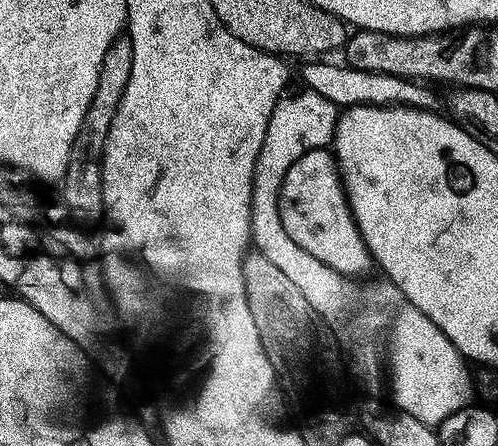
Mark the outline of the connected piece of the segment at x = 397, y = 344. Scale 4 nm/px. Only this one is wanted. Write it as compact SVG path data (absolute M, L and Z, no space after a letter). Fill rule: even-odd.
M303 89L303 92L289 96L282 96L276 103L275 111L271 111L271 123L267 123L267 135L263 135L263 147L259 147L259 159L255 163L251 191L252 248L267 255L267 259L271 259L271 263L275 263L275 267L279 267L279 271L283 271L283 275L287 275L287 279L291 279L291 283L299 287L299 292L307 298L307 303L311 303L313 310L324 319L347 357L349 352L354 367L361 372L362 379L371 388L377 389L384 383L385 372L389 369L389 393L393 396L394 403L398 405L396 408L407 415L415 415L415 419L419 419L424 425L440 426L441 421L447 419L447 415L470 404L472 397L469 396L474 396L475 393L471 369L470 373L468 369L470 366L466 358L462 357L451 343L451 339L447 339L447 335L443 335L443 331L439 331L439 327L435 327L435 323L431 323L431 319L427 319L427 315L423 315L423 311L419 311L415 303L407 300L395 288L392 281L380 279L381 281L375 282L374 285L361 285L365 283L345 277L339 271L319 263L315 255L307 255L307 251L303 251L299 243L295 243L295 239L291 239L291 235L283 231L277 210L279 179L287 175L291 163L295 163L299 155L312 149L326 148L332 142L341 114L340 108L331 103L325 94Z

